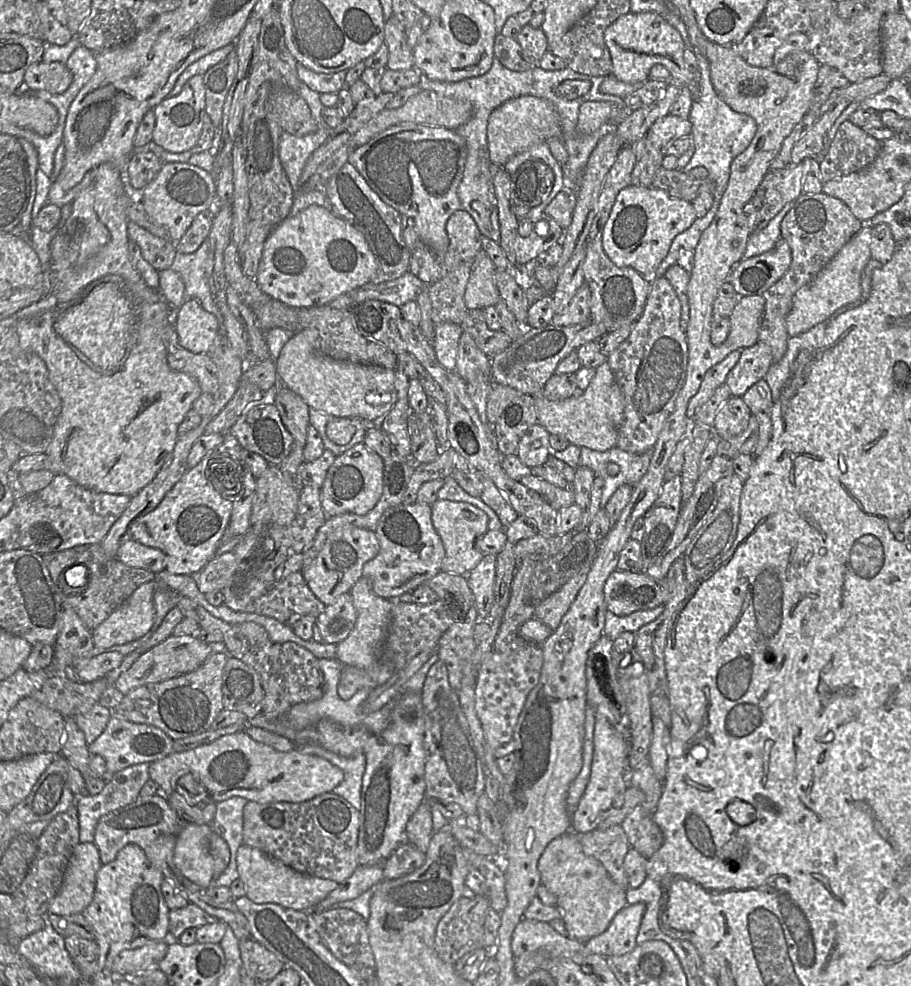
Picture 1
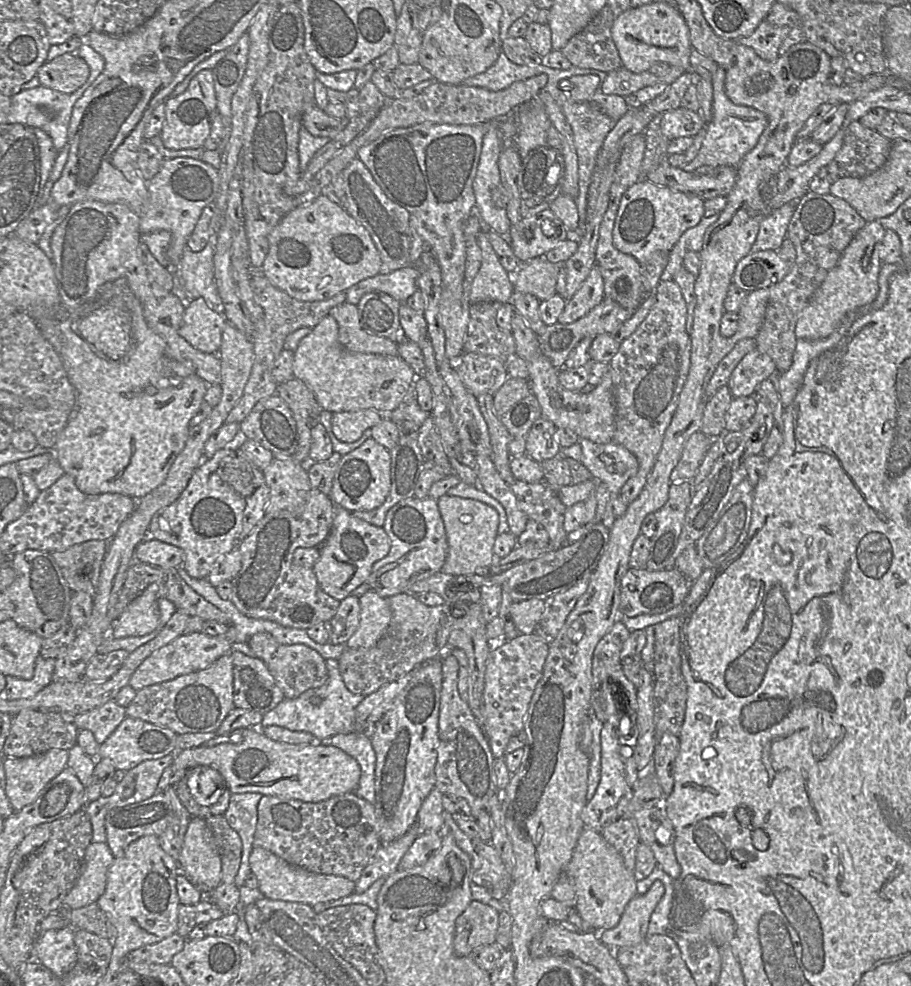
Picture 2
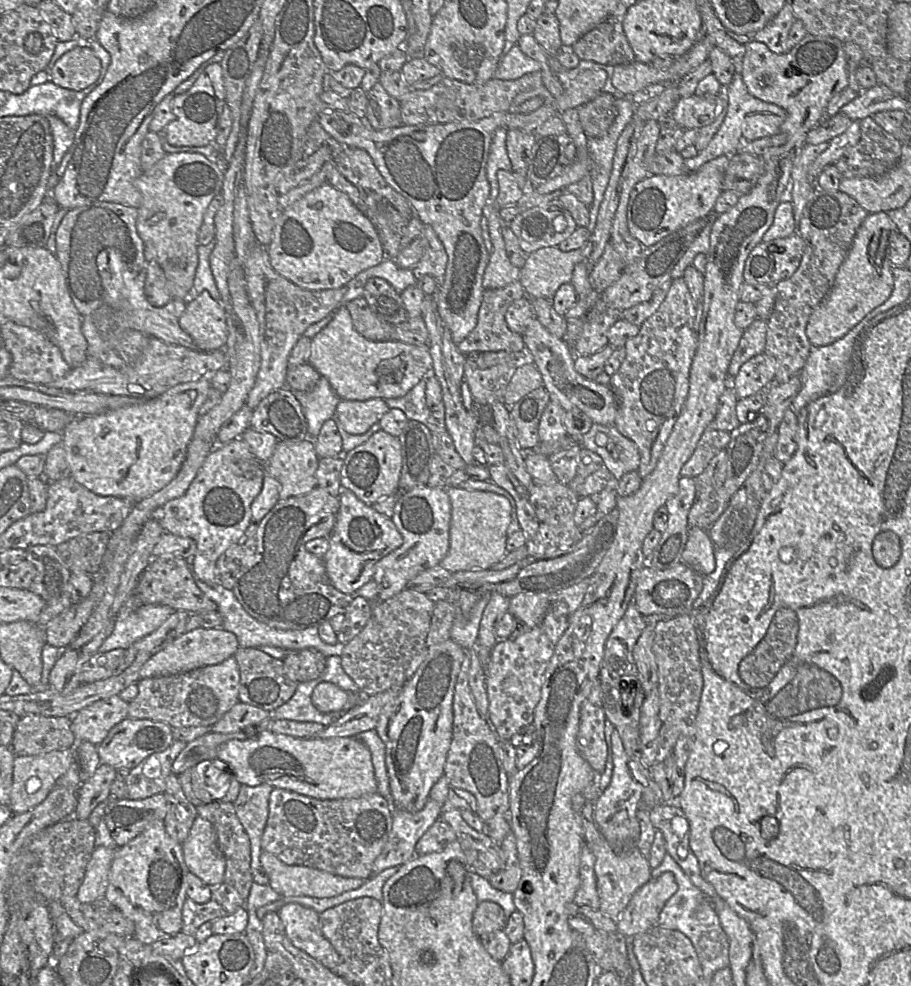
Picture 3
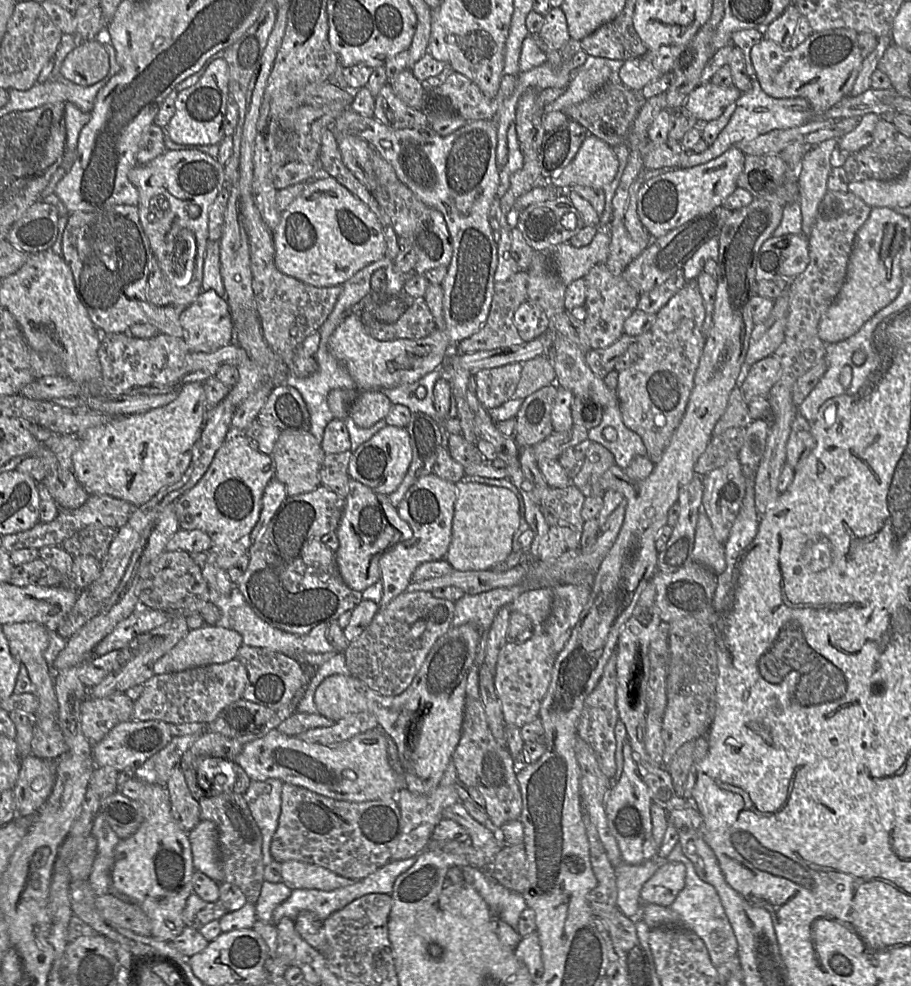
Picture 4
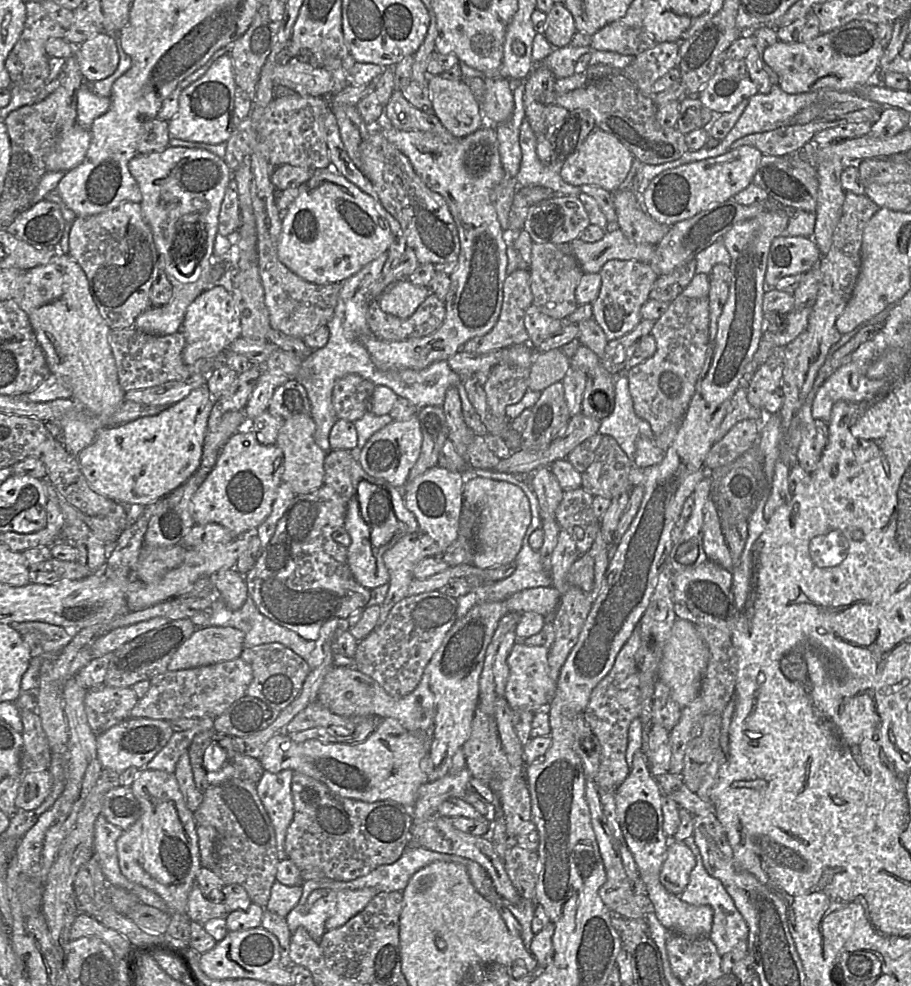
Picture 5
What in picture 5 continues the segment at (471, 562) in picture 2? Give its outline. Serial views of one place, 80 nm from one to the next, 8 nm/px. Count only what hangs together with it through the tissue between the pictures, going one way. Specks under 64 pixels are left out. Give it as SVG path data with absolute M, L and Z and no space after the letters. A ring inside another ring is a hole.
M471 477L464 483L463 501L466 507L473 507L478 515L478 548L473 565L480 569L488 569L515 561L532 521L530 502L524 491L506 481Z

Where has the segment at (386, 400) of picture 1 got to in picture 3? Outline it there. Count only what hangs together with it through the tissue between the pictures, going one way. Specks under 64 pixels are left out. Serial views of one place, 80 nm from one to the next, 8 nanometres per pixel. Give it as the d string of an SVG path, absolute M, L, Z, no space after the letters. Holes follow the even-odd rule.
M339 306L331 321L311 338L307 363L329 381L341 400L358 401L403 397L433 366L426 343L412 345L395 340L374 342L366 339L354 328L345 306Z

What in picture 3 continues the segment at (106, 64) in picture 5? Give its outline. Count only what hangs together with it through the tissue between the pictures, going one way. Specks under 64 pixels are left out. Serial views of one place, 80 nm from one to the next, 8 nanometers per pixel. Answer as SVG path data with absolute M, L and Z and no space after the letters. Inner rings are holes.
M77 46L63 54L49 69L49 81L70 89L83 90L94 84L101 74L101 61L88 47Z

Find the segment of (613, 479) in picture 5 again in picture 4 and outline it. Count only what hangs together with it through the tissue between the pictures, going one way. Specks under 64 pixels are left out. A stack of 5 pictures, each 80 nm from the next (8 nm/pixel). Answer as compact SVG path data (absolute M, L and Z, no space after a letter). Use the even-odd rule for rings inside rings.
M593 442L586 451L585 460L581 470L572 479L585 497L602 496L606 491L600 487L600 477L615 465L613 454L602 444Z

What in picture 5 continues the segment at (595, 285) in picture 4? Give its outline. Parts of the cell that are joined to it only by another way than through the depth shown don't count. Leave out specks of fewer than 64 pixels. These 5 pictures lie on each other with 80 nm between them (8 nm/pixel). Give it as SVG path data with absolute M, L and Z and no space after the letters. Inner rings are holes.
M610 260L599 271L601 287L598 297L591 303L593 320L603 329L609 341L620 338L635 329L641 322L641 307L649 300L653 284L660 277L649 263L637 260Z

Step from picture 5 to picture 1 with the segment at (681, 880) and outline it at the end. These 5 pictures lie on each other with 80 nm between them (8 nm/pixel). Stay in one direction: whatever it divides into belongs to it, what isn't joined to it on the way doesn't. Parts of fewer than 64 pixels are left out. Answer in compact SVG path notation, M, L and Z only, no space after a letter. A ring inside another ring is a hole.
M643 902L627 904L603 933L585 943L586 950L606 958L632 951L637 946L636 939L645 911L646 904Z

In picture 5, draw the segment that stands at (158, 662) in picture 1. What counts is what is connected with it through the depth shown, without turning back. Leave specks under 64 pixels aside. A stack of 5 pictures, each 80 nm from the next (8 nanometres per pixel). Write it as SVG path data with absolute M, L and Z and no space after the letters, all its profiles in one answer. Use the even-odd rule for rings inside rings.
M233 627L197 628L177 649L167 670L176 671L233 660L243 650L244 633Z

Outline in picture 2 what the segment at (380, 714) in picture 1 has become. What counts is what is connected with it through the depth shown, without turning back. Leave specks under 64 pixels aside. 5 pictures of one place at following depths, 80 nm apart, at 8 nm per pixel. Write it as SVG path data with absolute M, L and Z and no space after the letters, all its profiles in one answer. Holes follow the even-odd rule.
M325 659L327 680L319 688L309 689L293 699L284 699L275 708L263 714L260 726L280 726L292 731L308 732L317 739L325 739L338 734L359 732L355 719L355 710L365 696L351 693L345 686L339 660Z

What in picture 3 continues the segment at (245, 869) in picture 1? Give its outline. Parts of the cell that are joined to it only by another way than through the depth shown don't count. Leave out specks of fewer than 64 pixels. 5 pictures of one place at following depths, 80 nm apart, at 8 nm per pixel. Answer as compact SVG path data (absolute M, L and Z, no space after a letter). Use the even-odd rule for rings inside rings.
M262 851L259 862L268 876L268 884L281 897L330 898L357 889L364 882L364 879L333 875L308 866L289 865L267 851Z

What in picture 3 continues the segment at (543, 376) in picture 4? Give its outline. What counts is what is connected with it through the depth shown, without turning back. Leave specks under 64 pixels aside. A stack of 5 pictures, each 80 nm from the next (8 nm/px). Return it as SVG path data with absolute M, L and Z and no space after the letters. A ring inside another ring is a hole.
M533 362L518 367L510 380L502 403L509 409L532 391L543 386L541 373Z

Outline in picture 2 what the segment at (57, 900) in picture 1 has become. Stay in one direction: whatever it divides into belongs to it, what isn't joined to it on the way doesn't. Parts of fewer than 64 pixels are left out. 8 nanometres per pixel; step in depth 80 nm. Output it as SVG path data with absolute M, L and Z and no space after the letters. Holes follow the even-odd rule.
M106 842L90 843L85 850L80 874L62 907L73 910L96 902L105 890L107 871L113 859Z

